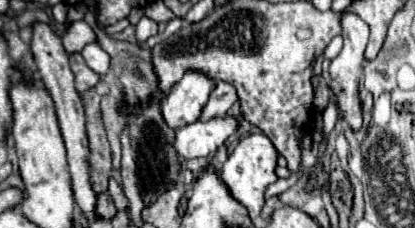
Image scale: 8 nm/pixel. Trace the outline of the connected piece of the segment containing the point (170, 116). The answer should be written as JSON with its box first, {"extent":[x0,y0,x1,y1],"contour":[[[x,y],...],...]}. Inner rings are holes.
{"extent":[160,72,214,128],"contour":[[[186,72],[174,90],[164,98],[160,114],[170,128],[182,128],[196,122],[202,106],[208,102],[214,82],[198,72]]]}

